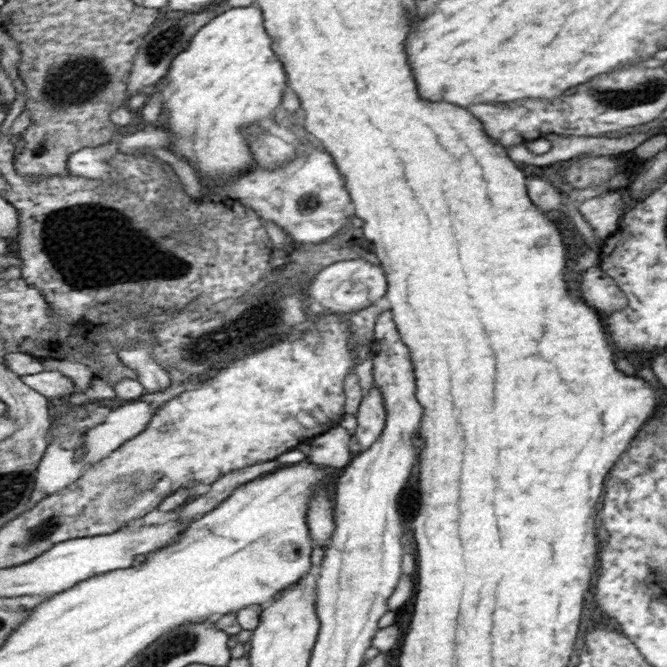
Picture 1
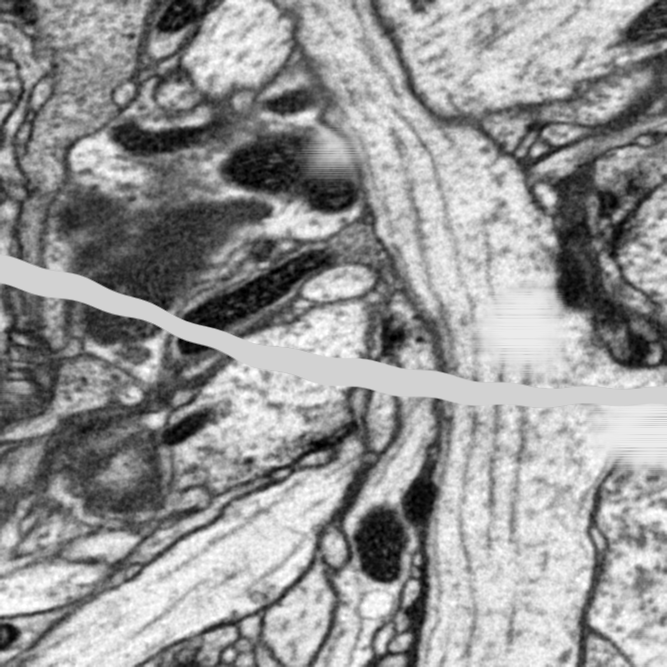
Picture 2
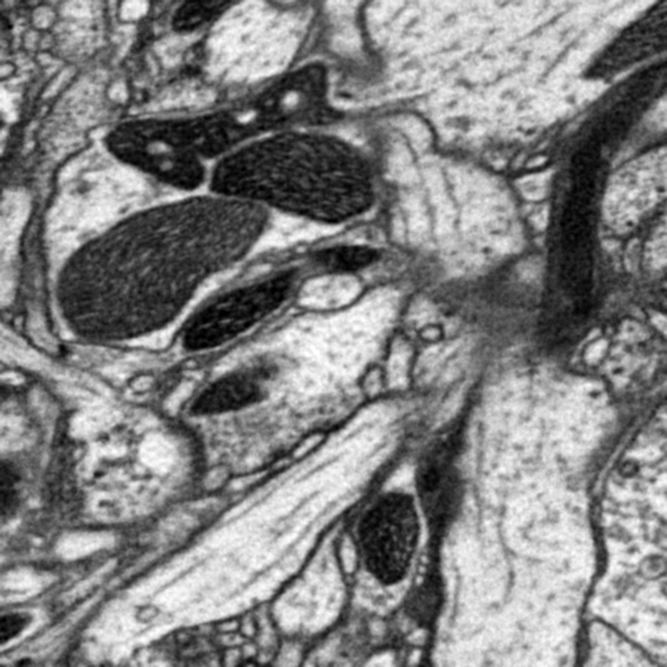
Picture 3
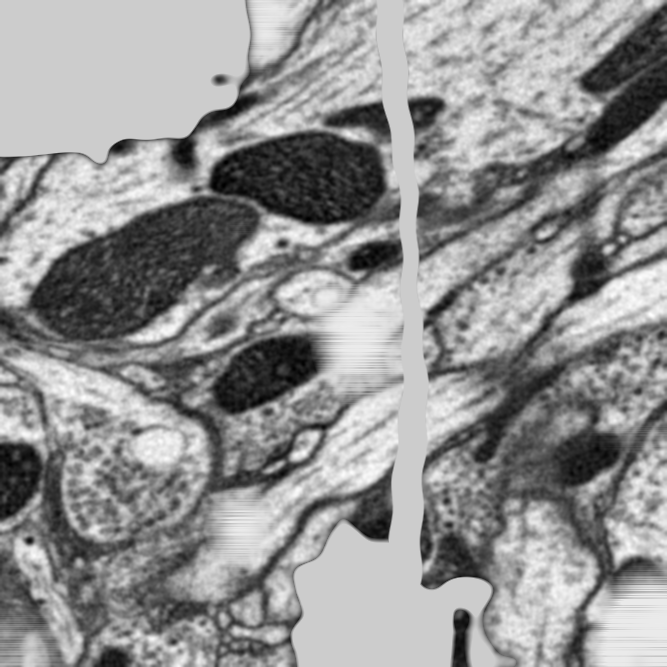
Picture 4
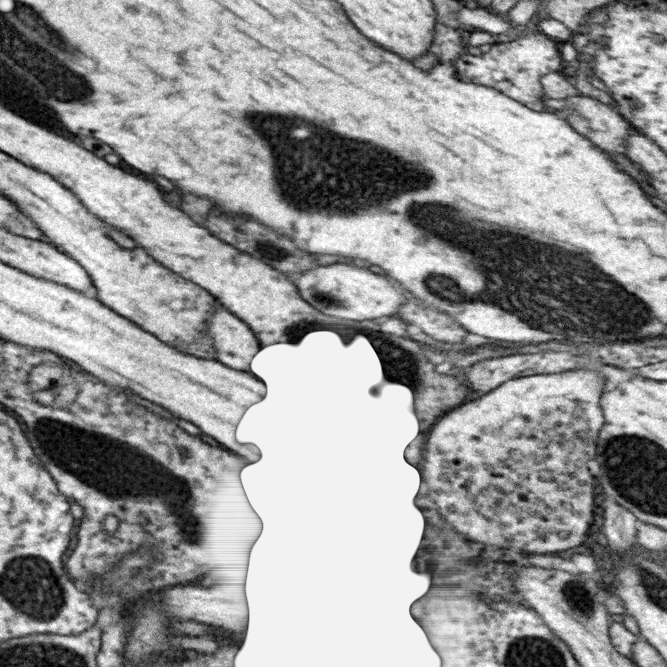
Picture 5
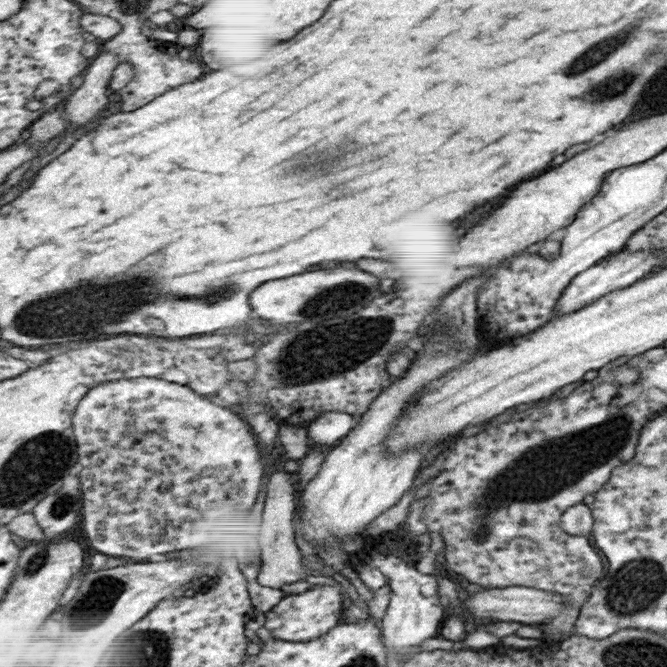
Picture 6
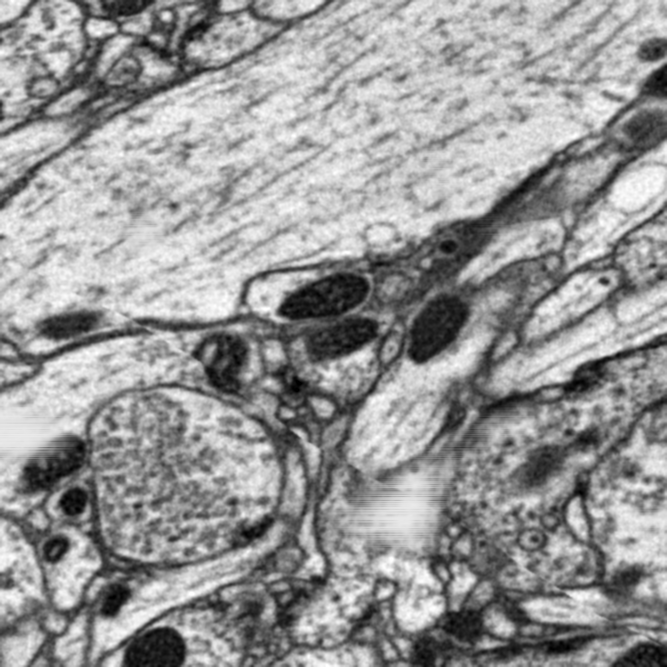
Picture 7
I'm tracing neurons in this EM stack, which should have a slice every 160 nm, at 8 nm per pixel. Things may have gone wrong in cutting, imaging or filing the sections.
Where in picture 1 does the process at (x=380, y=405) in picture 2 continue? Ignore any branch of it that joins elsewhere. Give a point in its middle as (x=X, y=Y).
(x=372, y=416)

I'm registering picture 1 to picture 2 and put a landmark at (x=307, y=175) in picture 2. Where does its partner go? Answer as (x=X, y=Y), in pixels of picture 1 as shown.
(x=306, y=180)

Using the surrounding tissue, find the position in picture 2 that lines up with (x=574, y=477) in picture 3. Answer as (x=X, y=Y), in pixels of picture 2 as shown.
(x=572, y=487)

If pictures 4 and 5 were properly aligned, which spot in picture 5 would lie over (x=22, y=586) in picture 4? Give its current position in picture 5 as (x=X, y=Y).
(x=635, y=586)

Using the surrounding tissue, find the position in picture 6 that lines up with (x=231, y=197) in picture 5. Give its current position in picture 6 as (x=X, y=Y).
(x=435, y=197)

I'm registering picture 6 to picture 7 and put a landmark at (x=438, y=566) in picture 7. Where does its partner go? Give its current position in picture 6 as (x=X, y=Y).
(x=432, y=562)

